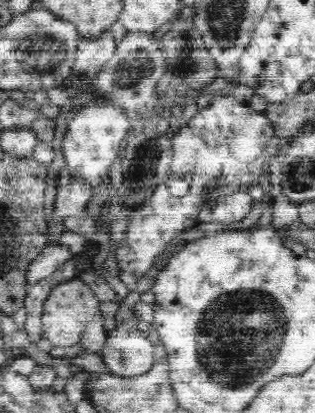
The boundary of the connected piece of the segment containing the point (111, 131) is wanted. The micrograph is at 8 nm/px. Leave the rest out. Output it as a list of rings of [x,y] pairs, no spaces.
[[[102,101],[95,105],[86,105],[68,118],[67,130],[62,141],[62,153],[66,168],[70,171],[70,179],[89,186],[98,186],[106,181],[112,164],[117,161],[120,144],[126,139],[130,120],[126,111],[116,103]]]

